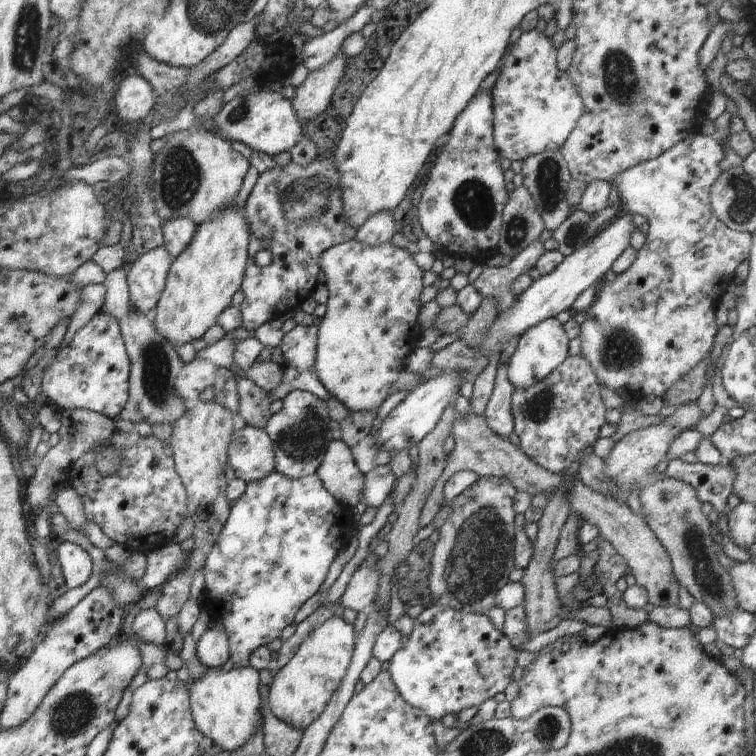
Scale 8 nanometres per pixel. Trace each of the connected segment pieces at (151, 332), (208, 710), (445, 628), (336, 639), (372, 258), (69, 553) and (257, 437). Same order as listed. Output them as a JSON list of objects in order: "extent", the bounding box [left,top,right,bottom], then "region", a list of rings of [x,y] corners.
[{"extent":[100,260,189,426],"region":[[[125,260],[125,264],[120,269],[111,272],[107,276],[104,282],[107,293],[100,309],[102,312],[108,313],[118,320],[125,349],[130,359],[129,397],[118,418],[131,420],[133,423],[144,421],[151,426],[155,424],[166,424],[166,422],[168,422],[168,424],[170,424],[169,426],[172,426],[187,411],[189,406],[180,395],[177,395],[175,387],[175,382],[180,376],[183,362],[179,357],[179,351],[155,331],[153,322],[150,321],[146,315],[136,313],[131,307],[128,279],[123,270],[126,262],[127,260]]]},{"extent":[189,666,263,753],"region":[[[251,666],[233,668],[225,673],[217,669],[207,669],[200,679],[190,682],[189,701],[196,728],[203,734],[205,741],[218,746],[222,753],[233,753],[244,746],[259,731],[263,722],[259,672]]]},{"extent":[388,604,517,720],"region":[[[428,604],[414,619],[412,633],[406,646],[391,658],[388,668],[392,682],[406,702],[422,709],[432,720],[439,720],[446,714],[457,714],[464,708],[479,705],[492,699],[498,692],[504,692],[512,682],[512,672],[517,666],[517,650],[504,633],[497,629],[488,615],[462,614],[444,604]]]},{"extent":[268,617,357,732],"region":[[[342,617],[329,618],[306,637],[296,654],[275,674],[268,700],[277,719],[304,732],[324,712],[349,669],[357,643],[353,628]]]},{"extent":[315,240,424,413],"region":[[[356,240],[348,241],[339,245],[334,245],[322,252],[319,258],[319,265],[321,270],[326,274],[326,286],[329,290],[329,299],[326,303],[327,309],[322,321],[317,327],[317,355],[315,358],[315,369],[319,381],[326,387],[326,390],[339,400],[346,409],[355,413],[376,413],[382,406],[382,403],[388,400],[392,384],[398,380],[400,372],[404,370],[404,360],[409,356],[418,346],[419,336],[421,335],[421,326],[417,320],[417,316],[421,307],[421,290],[424,288],[422,277],[423,270],[416,265],[412,256],[405,248],[398,249],[392,243],[386,243],[380,246],[371,247]]]},{"extent":[57,541,92,588],"region":[[[70,541],[62,542],[57,551],[68,588],[78,588],[78,586],[86,584],[92,576],[90,555],[82,547]]]},{"extent":[227,424,276,483],"region":[[[248,424],[239,431],[233,431],[227,455],[228,465],[234,469],[235,478],[241,478],[247,483],[262,480],[276,471],[272,439],[266,431]]]}]

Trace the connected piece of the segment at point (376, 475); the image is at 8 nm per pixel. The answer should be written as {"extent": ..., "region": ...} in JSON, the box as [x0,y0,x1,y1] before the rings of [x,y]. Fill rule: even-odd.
{"extent":[361,465,396,510],"region":[[[378,465],[364,474],[363,477],[364,488],[361,502],[378,510],[384,500],[391,494],[396,478],[389,465]]]}

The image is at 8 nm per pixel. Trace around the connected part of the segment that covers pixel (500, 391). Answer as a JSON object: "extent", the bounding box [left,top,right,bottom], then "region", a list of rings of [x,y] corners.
{"extent":[483,363,514,439],"region":[[[509,363],[497,366],[495,385],[483,416],[490,430],[505,439],[509,439],[513,431],[511,396],[514,388],[507,377],[508,368]]]}

